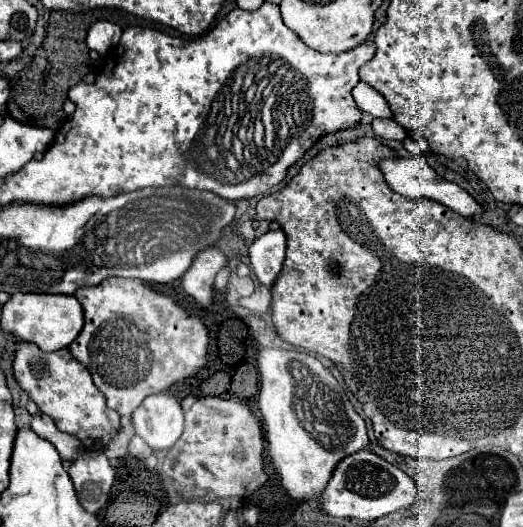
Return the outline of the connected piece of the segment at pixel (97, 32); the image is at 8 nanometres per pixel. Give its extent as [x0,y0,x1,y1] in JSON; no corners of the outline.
[87,21,121,55]

